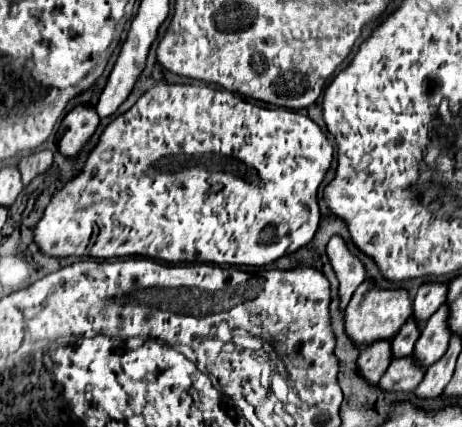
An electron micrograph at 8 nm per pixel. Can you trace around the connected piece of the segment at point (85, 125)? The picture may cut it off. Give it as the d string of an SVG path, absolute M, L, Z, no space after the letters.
M75 107L59 125L57 131L59 153L69 159L77 159L79 153L85 149L87 141L91 139L91 135L95 133L97 125L99 125L99 117L95 109Z

